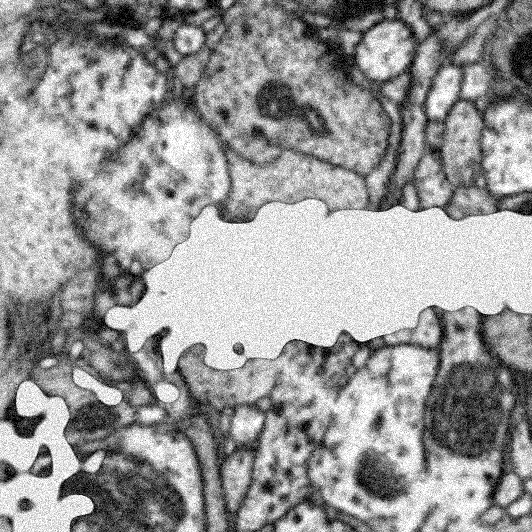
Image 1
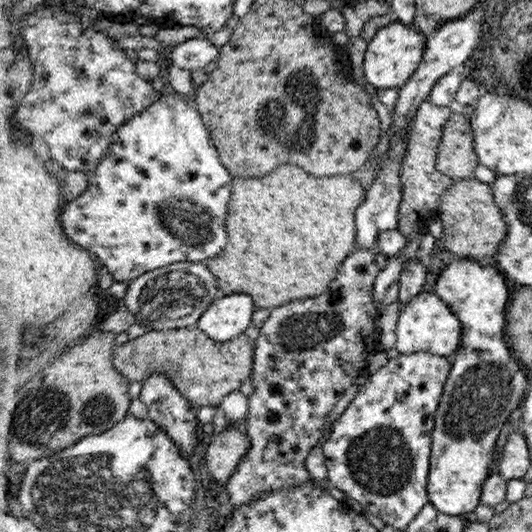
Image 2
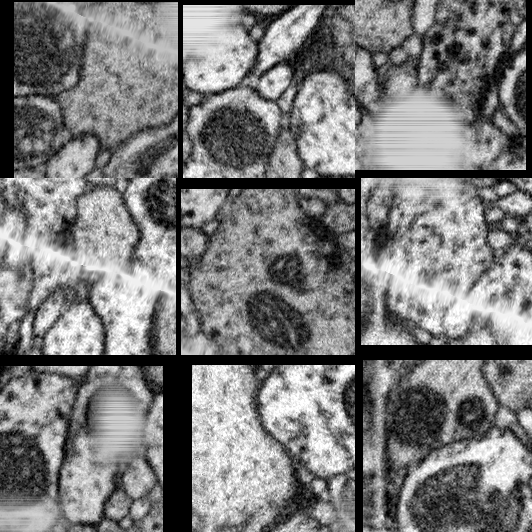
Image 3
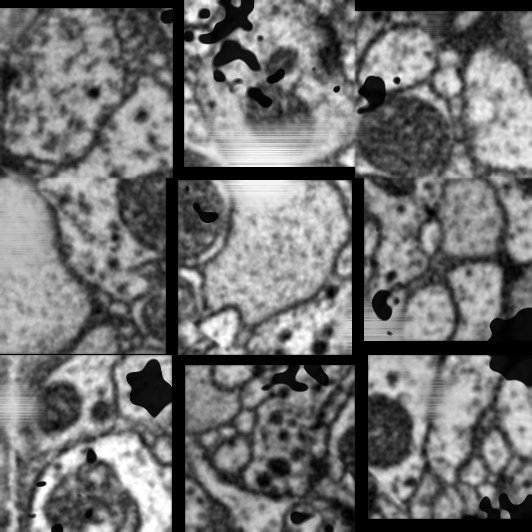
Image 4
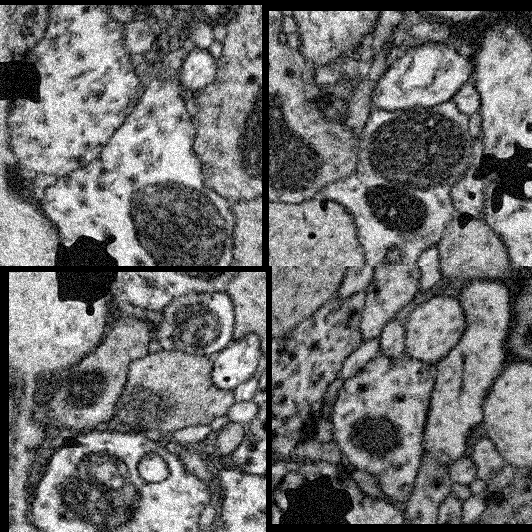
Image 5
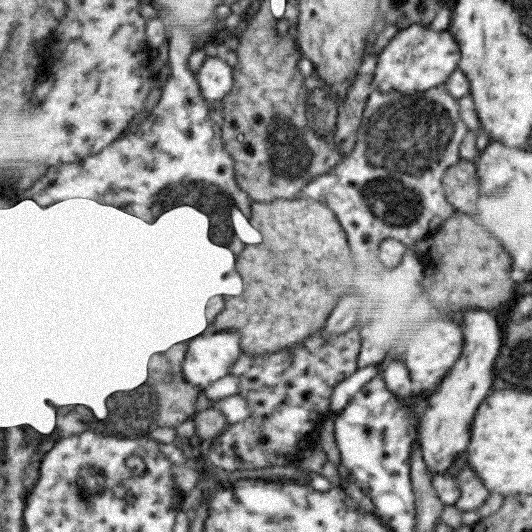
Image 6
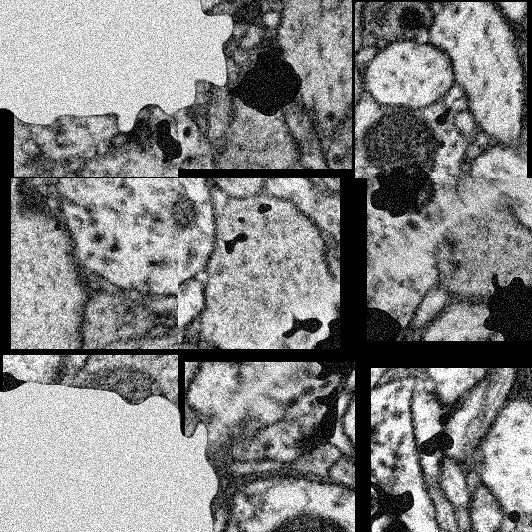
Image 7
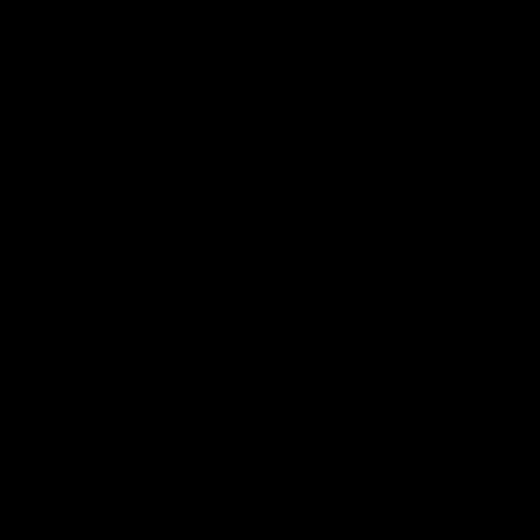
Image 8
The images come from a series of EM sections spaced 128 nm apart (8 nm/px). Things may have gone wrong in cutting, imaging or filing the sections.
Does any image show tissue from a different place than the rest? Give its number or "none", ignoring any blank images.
none

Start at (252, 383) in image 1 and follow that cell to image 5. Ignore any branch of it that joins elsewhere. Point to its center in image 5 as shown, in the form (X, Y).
(171, 390)

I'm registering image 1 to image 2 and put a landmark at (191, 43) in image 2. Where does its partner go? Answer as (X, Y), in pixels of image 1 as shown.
(187, 31)

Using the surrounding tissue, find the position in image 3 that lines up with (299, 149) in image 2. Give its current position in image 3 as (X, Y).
(297, 333)

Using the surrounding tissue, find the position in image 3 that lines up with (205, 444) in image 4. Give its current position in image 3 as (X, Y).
(369, 66)

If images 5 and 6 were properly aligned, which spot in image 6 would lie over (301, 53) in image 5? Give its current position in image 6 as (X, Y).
(308, 33)

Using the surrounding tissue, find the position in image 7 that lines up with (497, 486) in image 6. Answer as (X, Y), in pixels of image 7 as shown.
(522, 497)

